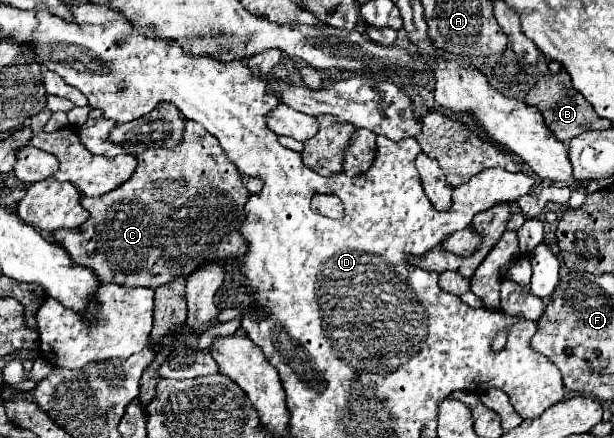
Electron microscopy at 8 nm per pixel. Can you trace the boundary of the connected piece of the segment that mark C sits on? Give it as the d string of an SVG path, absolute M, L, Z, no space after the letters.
M186 120L184 140L176 150L154 148L136 156L138 168L128 182L98 198L82 198L82 206L90 212L90 220L74 232L54 232L54 242L66 252L76 264L94 268L102 284L114 282L118 286L144 286L158 288L176 276L190 276L196 268L206 262L238 260L246 250L242 236L238 234L240 224L246 218L244 204L250 192L242 186L240 172L230 164L220 142L206 132L204 126Z

